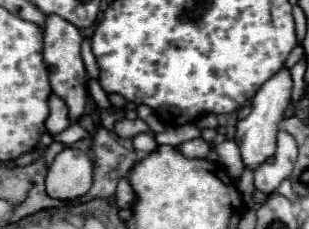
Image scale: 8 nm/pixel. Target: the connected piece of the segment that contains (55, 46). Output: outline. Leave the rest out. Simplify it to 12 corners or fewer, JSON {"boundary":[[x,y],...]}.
{"boundary":[[46,17],[44,63],[76,123],[86,107],[80,31]]}

